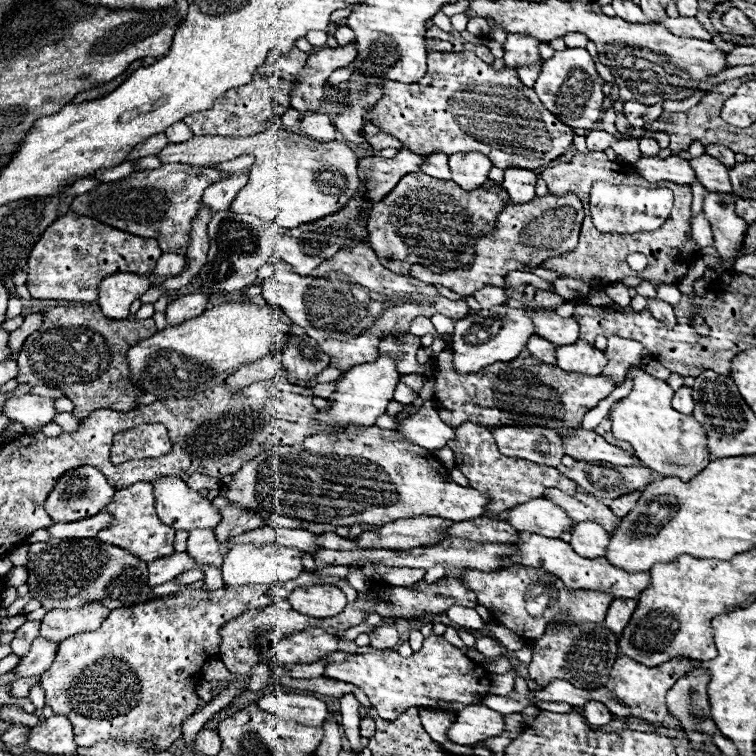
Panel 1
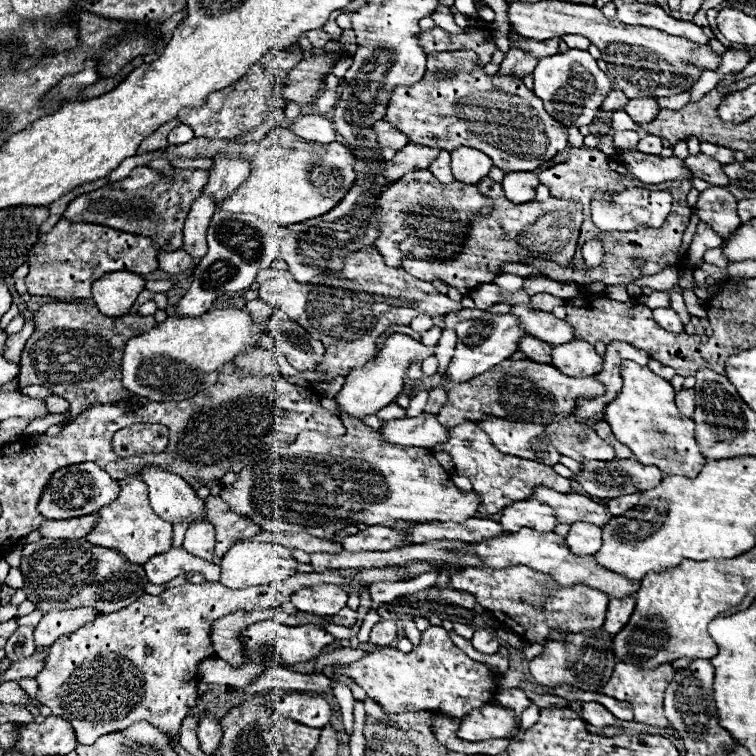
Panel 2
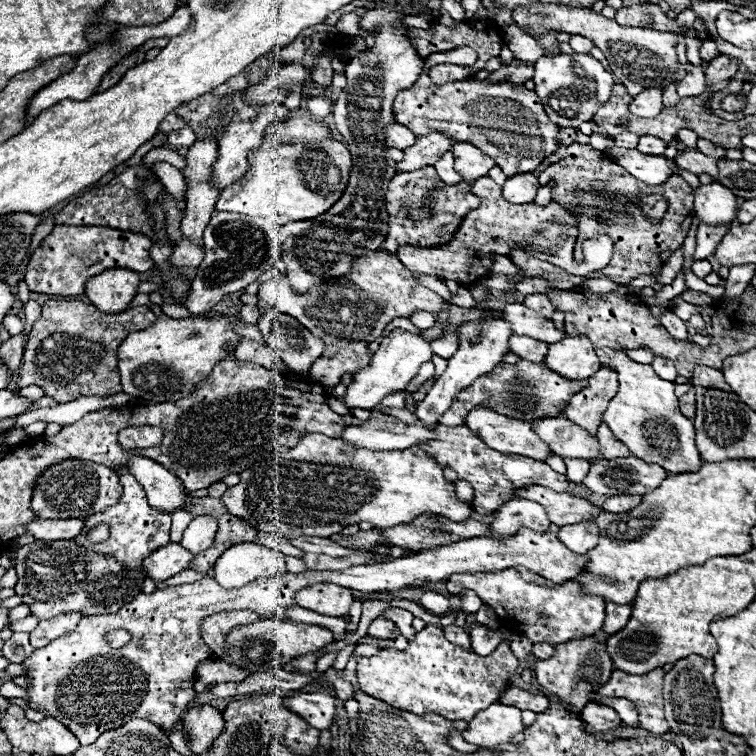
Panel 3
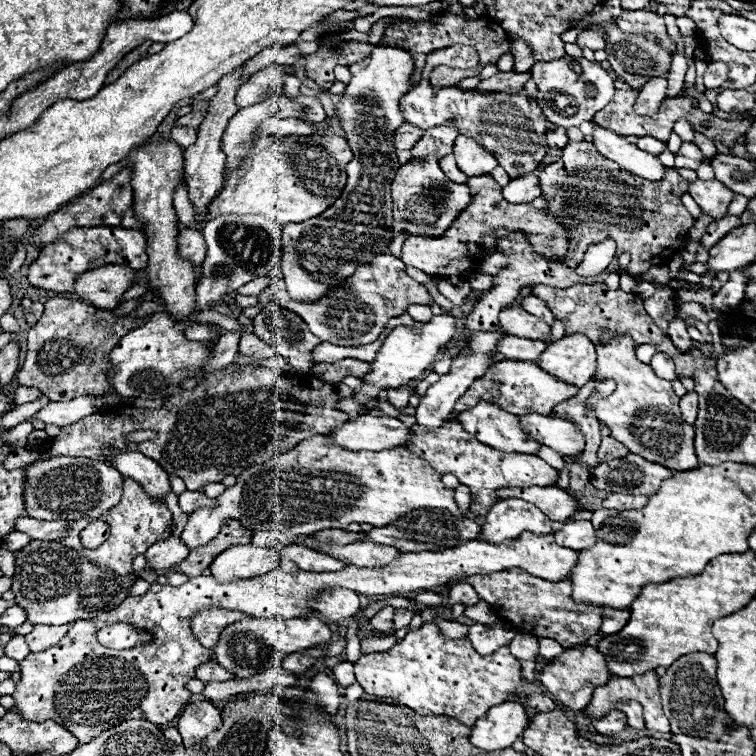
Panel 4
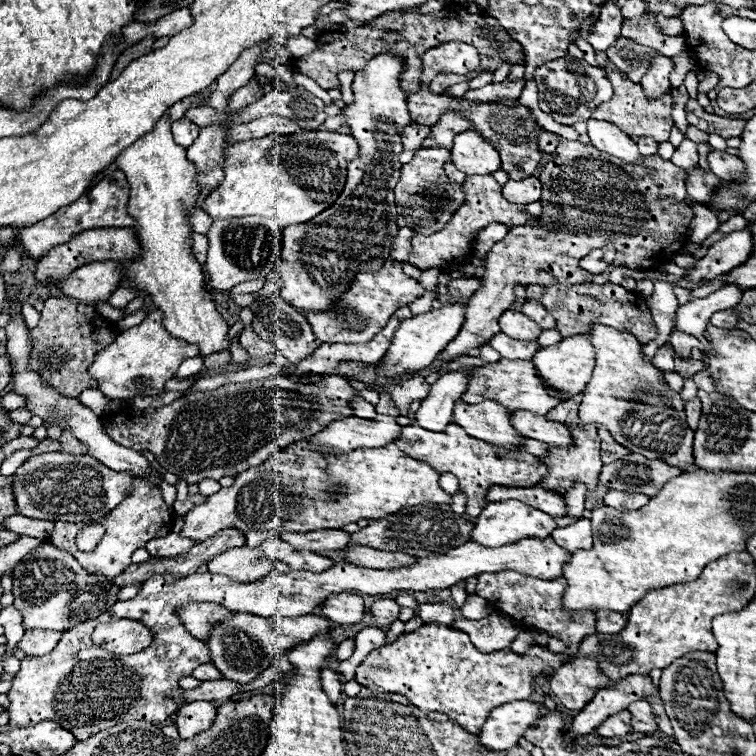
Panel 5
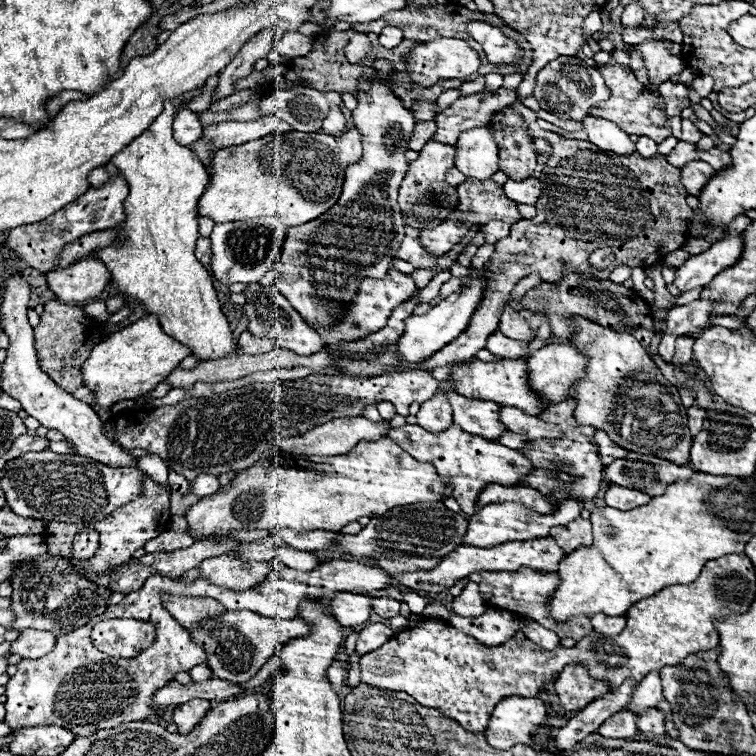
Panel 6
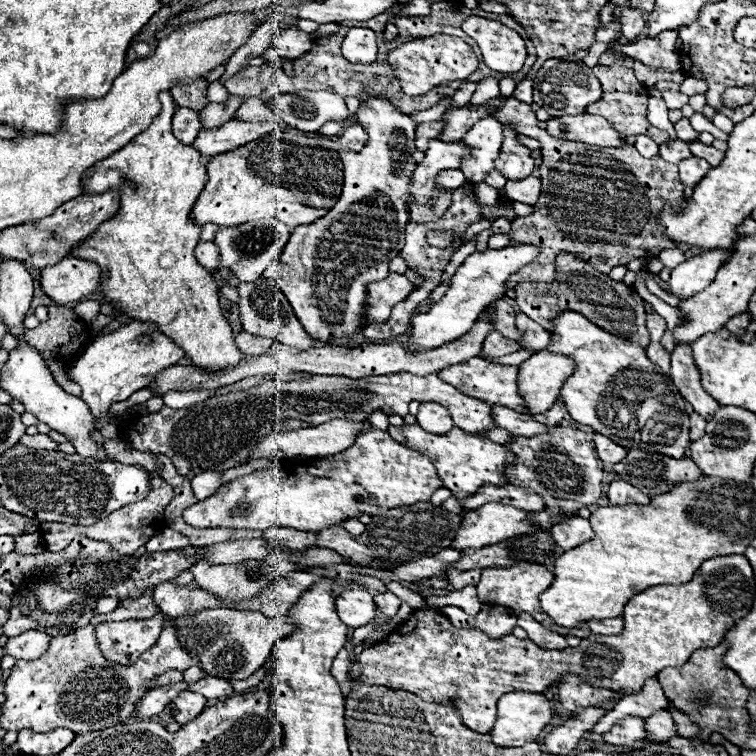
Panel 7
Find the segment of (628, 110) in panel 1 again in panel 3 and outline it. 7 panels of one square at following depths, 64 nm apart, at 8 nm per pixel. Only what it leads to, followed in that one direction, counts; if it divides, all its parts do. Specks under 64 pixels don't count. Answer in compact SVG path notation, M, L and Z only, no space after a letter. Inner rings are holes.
M652 86L634 96L630 112L640 118L654 118L662 110L662 86Z

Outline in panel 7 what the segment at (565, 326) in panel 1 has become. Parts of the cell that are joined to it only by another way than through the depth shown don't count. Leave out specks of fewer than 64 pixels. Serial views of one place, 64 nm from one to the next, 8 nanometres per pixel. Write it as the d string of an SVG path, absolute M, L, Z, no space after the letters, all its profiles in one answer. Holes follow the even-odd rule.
M496 300L494 306L490 306L490 322L494 326L496 332L500 332L502 336L510 338L510 340L520 340L520 332L516 330L516 312L514 308L504 302L504 300Z

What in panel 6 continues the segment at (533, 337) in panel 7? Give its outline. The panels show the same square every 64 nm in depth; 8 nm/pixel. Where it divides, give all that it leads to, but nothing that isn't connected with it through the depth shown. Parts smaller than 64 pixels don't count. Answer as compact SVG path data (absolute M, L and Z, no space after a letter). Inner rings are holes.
M520 310L520 316L532 326L532 332L536 334L534 338L540 338L540 340L548 340L550 338L550 324L548 324L548 320L546 318L540 318L540 316L536 316L536 314L532 314L532 312L528 312L528 310Z

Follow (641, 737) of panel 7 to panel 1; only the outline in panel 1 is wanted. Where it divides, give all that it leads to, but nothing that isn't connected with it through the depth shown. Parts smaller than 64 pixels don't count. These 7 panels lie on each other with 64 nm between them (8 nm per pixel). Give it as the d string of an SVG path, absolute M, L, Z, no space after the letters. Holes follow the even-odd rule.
M588 702L588 704L584 704L582 716L592 726L604 726L604 724L610 724L614 720L614 716L608 712L608 708L602 702Z

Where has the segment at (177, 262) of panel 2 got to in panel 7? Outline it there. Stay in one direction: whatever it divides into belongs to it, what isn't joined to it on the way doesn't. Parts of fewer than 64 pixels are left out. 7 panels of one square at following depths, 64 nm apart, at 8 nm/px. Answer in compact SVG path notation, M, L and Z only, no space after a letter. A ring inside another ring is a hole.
M198 242L194 254L198 264L206 270L216 270L220 266L220 250L214 242Z

